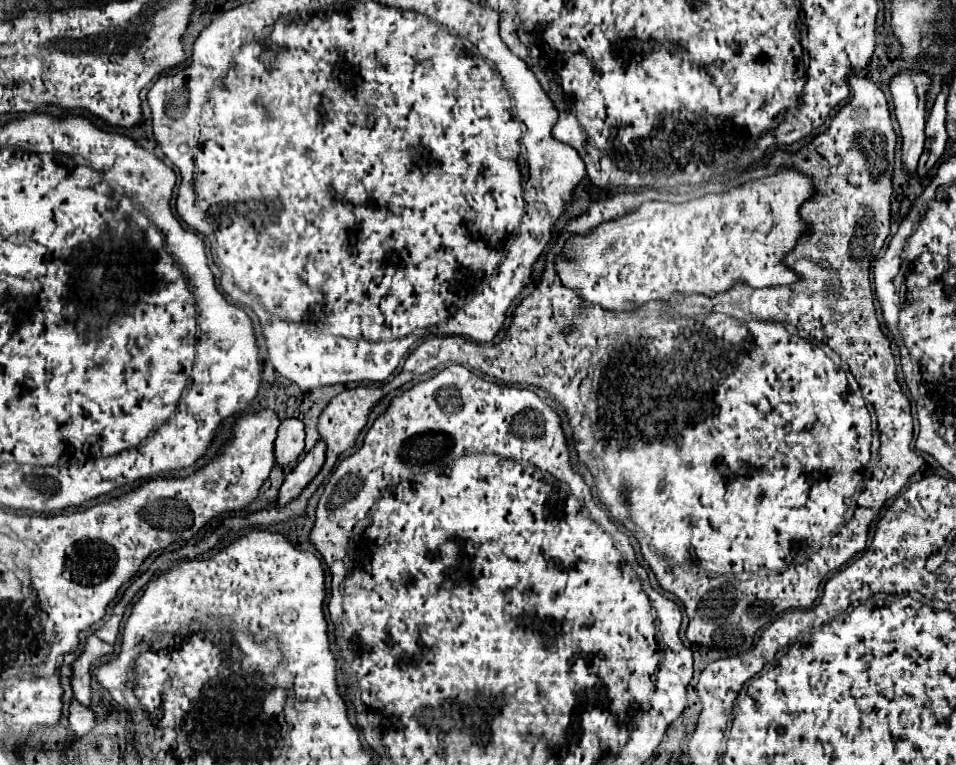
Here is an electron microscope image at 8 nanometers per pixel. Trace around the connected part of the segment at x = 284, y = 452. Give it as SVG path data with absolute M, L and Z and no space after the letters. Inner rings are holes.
M284 419L274 443L276 461L280 465L294 463L304 451L304 423L300 419Z

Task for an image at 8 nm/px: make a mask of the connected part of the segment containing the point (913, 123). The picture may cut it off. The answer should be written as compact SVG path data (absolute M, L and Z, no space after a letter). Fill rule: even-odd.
M904 71L898 77L892 79L890 83L890 93L894 99L894 115L900 125L900 135L902 135L902 163L904 171L912 175L916 171L918 159L924 151L924 121L926 121L926 95L930 91L930 77L918 71Z

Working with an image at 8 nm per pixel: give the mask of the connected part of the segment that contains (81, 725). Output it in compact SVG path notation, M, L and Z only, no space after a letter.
M72 701L70 713L68 713L68 723L70 723L70 739L66 739L66 743L64 743L66 747L70 745L72 739L78 739L78 737L86 735L94 727L96 717L88 707L80 705L78 701Z

